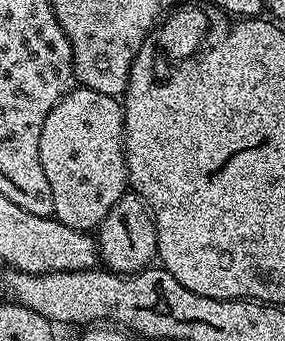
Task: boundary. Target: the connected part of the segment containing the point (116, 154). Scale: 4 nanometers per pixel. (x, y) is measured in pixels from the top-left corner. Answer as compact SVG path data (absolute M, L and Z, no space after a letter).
M82 86L72 88L53 106L53 110L49 110L45 126L41 126L39 157L41 170L45 170L45 178L49 178L49 190L53 190L54 219L78 232L90 233L98 229L105 214L113 210L117 198L121 198L129 188L123 153L122 103L109 94L97 94L97 90Z

